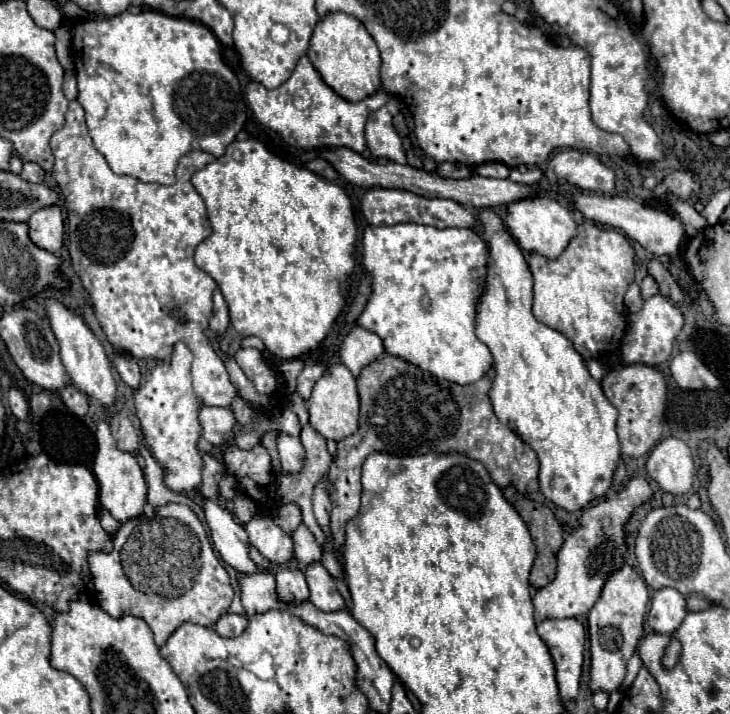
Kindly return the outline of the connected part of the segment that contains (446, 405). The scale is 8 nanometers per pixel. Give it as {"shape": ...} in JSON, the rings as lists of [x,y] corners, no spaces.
{"shape":[[[384,354],[382,358],[366,364],[358,378],[360,394],[360,426],[358,430],[338,440],[338,450],[330,466],[332,474],[332,512],[330,512],[330,536],[324,544],[322,566],[332,578],[344,578],[342,548],[344,526],[360,510],[360,470],[364,458],[372,450],[388,450],[392,454],[426,454],[426,452],[462,452],[468,458],[476,458],[486,466],[496,486],[516,486],[518,492],[538,490],[538,458],[536,452],[520,440],[508,426],[500,424],[494,416],[488,390],[494,370],[488,370],[480,380],[458,386],[440,384],[430,372],[398,358]]]}

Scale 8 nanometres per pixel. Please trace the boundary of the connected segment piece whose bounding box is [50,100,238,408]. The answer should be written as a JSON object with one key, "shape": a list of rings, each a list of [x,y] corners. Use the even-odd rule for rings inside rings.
{"shape":[[[76,100],[70,102],[70,108],[66,112],[66,124],[58,132],[54,132],[50,146],[56,156],[52,178],[58,182],[68,212],[68,252],[72,268],[82,280],[82,286],[92,300],[96,320],[100,322],[108,342],[114,346],[114,350],[126,352],[142,362],[168,362],[174,344],[184,342],[194,354],[194,394],[202,400],[202,404],[228,408],[238,392],[228,380],[222,358],[216,354],[212,342],[204,332],[212,314],[212,292],[216,290],[216,282],[194,264],[194,248],[204,238],[208,238],[212,230],[206,216],[206,206],[190,184],[190,176],[216,158],[196,150],[184,154],[178,160],[176,184],[172,186],[144,184],[130,176],[116,176],[110,170],[106,158],[94,148],[84,122],[84,110]]]}

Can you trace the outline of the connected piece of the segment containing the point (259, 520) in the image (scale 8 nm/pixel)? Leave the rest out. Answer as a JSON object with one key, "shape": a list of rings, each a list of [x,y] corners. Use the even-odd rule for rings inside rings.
{"shape":[[[256,514],[244,524],[250,544],[268,560],[284,564],[292,556],[292,536],[282,530],[270,516]]]}

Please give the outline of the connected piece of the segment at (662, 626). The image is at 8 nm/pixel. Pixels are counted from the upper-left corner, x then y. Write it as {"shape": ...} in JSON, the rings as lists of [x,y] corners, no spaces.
{"shape":[[[676,588],[656,590],[648,612],[648,626],[660,634],[672,634],[688,614],[686,600]]]}

